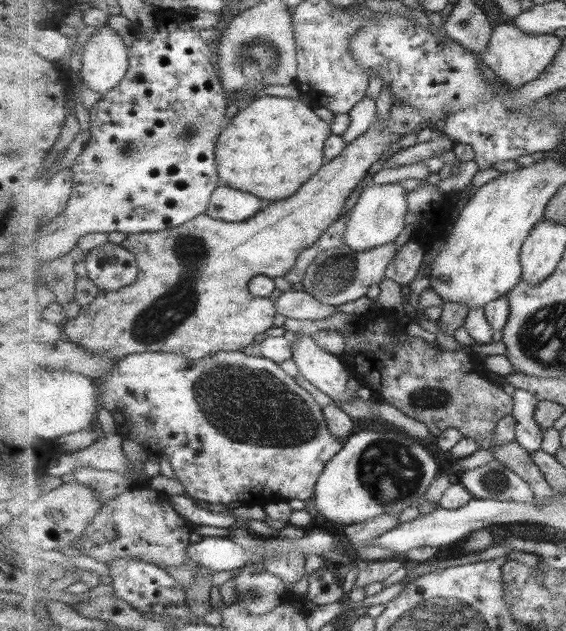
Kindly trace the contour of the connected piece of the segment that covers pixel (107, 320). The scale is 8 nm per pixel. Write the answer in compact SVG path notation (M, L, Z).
M394 103L389 120L381 119L371 126L361 138L352 142L341 156L327 161L317 178L307 182L301 194L295 197L268 202L265 209L251 220L231 222L203 214L195 220L173 229L128 235L123 245L138 256L140 269L136 283L124 286L121 291L101 291L89 305L82 305L79 315L67 321L57 331L66 339L76 342L99 356L123 359L130 354L167 352L184 354L191 360L201 360L218 352L245 350L257 336L275 326L279 311L277 299L256 299L250 289L250 282L259 275L271 278L287 276L297 264L304 250L318 243L323 234L341 218L341 212L349 196L365 180L369 168L377 164L393 146L407 134L417 132L419 126L433 126L425 111L413 105Z

